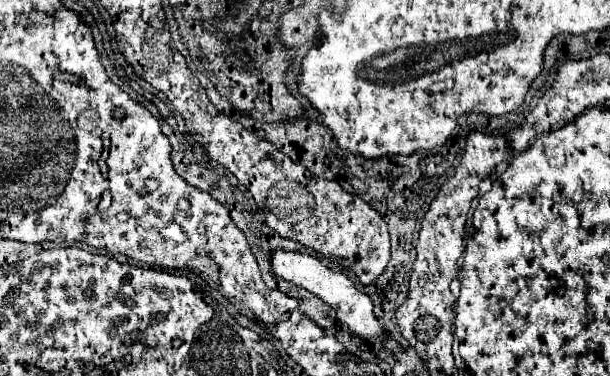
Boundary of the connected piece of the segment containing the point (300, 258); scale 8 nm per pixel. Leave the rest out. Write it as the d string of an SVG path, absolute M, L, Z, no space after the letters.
M283 249L271 251L269 263L271 263L271 273L273 273L275 277L279 277L279 279L283 279L283 281L289 281L289 283L295 283L295 285L299 285L299 287L311 291L315 297L319 297L319 299L325 301L327 305L331 305L331 307L335 309L335 313L337 313L337 321L339 321L343 327L347 327L353 335L357 335L357 337L361 337L361 339L369 339L369 341L383 341L383 345L385 345L389 351L393 351L393 353L401 351L401 347L399 347L393 339L389 339L389 333L381 327L379 319L375 319L371 299L369 299L365 293L361 293L361 291L355 287L355 283L353 283L347 275L343 275L343 273L339 273L339 271L327 269L327 267L319 261L319 257L315 257L315 255L297 253L297 251L283 251Z

